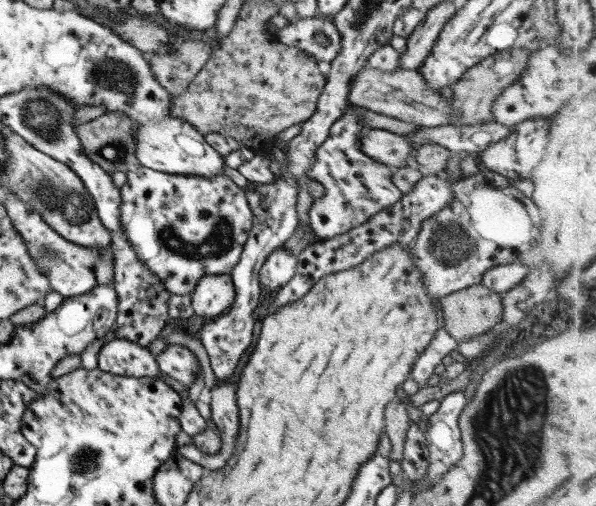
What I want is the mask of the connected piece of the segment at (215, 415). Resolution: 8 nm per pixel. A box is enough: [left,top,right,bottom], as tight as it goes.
[176,383,239,471]

